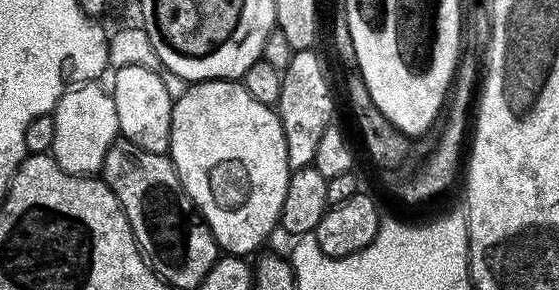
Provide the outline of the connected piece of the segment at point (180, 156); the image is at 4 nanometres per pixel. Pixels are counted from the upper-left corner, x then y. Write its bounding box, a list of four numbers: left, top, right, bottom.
[169,80,293,257]

